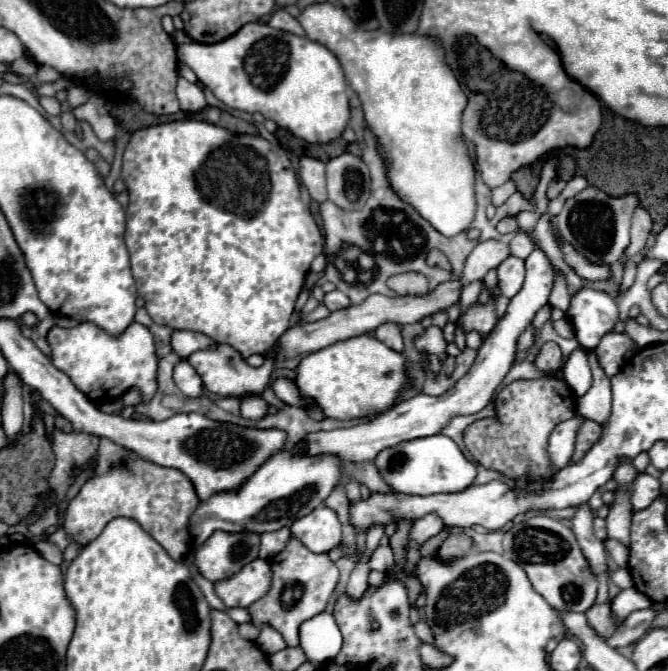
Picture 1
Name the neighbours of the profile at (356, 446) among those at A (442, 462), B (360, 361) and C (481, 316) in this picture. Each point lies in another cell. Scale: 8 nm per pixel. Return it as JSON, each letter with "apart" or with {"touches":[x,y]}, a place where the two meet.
{"A":{"touches":[404,441]},"B":{"touches":[383,412]},"C":{"touches":[492,329]}}

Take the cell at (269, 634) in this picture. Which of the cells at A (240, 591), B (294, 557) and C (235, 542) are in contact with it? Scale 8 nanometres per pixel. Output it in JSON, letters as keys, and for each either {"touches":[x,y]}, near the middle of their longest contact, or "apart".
{"A":"apart","B":{"touches":[276,630]},"C":"apart"}

